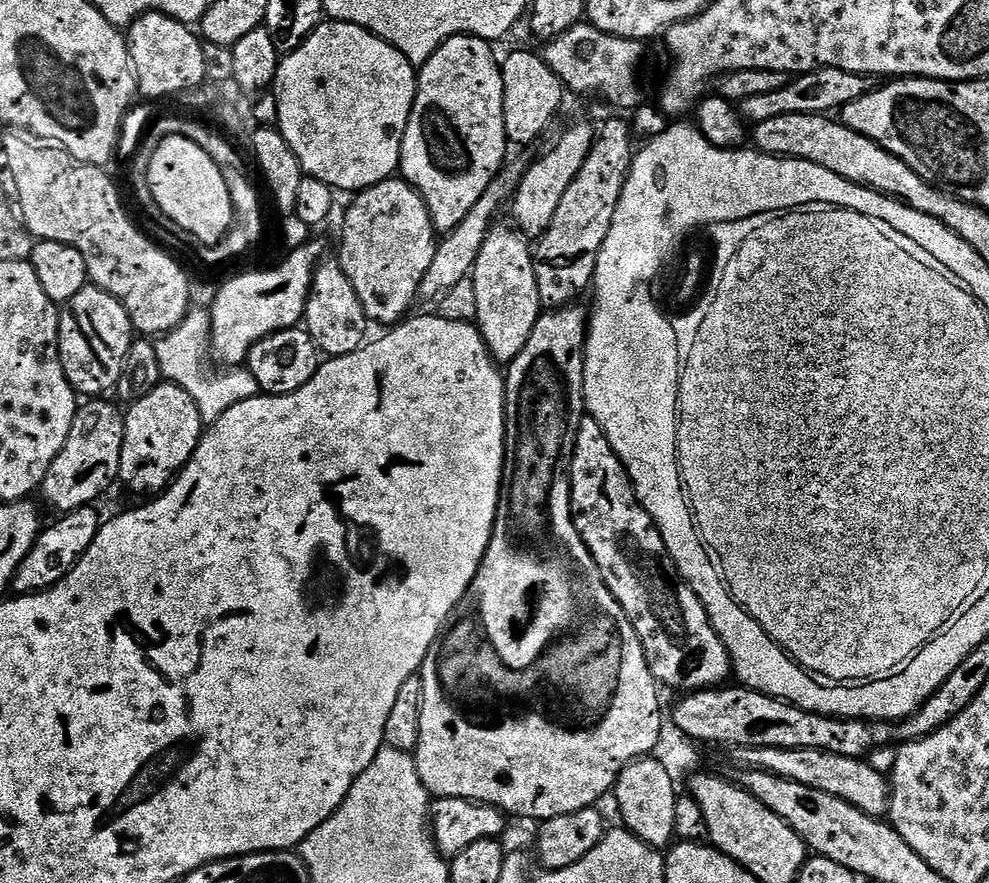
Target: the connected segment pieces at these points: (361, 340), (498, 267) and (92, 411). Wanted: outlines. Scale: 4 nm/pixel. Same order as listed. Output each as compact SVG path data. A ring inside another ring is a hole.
M335 259L327 260L317 267L316 275L312 277L312 292L304 308L302 324L321 353L325 357L335 358L354 354L364 347L369 339L370 321L354 286L350 286L350 278L346 278Z
M496 226L489 232L470 277L478 294L475 323L488 351L500 362L511 362L524 349L542 314L533 249L519 231L509 228Z
M88 398L77 407L66 446L62 446L58 458L54 458L52 471L42 485L42 493L56 514L95 505L112 480L114 484L119 477L125 413L119 403L113 403L108 398Z

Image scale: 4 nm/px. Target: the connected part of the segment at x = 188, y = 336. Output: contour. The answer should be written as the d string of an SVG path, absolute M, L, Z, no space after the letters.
M198 306L191 309L183 322L172 332L155 341L162 378L167 383L179 385L194 398L200 417L206 426L216 424L218 418L230 406L259 395L260 392L257 379L246 368L232 368L224 370L222 374L212 370L213 365L209 358L211 333L211 313Z

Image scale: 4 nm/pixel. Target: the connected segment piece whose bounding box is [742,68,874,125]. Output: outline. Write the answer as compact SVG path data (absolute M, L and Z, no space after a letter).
M818 68L814 72L797 75L782 90L774 90L771 94L754 94L746 98L742 102L742 114L745 119L752 119L755 125L786 114L823 116L845 108L850 102L872 91L873 87L874 80L871 76L863 76L841 68Z

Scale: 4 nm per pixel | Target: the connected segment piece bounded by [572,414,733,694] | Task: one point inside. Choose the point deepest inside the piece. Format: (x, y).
(683, 650)

